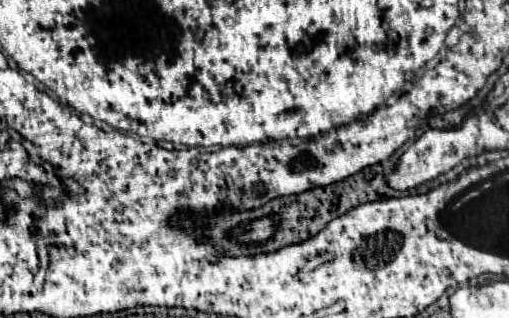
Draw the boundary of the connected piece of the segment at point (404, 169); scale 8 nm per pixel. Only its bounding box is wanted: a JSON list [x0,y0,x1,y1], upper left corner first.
[389,116,481,190]

